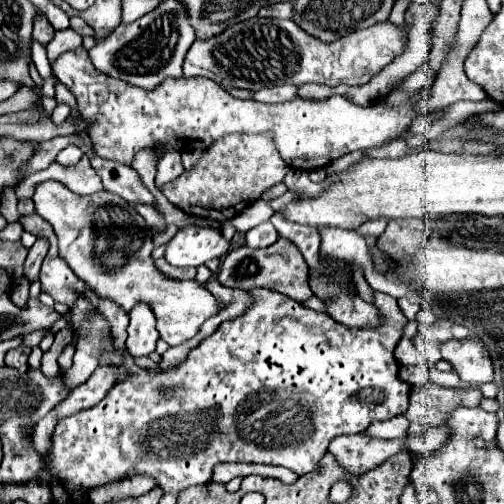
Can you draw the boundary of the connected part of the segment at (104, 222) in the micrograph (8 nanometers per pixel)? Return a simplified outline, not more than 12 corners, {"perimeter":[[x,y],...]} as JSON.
{"perimeter":[[36,185],[36,213],[94,295],[150,303],[170,347],[222,307],[152,263],[152,229],[104,189]]}

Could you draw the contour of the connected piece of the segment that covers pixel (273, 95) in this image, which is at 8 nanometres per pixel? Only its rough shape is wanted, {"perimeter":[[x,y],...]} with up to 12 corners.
{"perimeter":[[294,85],[268,87],[254,93],[262,103],[296,99]]}

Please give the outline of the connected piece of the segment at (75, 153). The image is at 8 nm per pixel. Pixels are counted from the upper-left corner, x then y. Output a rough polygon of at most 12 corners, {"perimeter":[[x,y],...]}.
{"perimeter":[[68,145],[58,153],[56,161],[74,165],[82,157],[78,145]]}

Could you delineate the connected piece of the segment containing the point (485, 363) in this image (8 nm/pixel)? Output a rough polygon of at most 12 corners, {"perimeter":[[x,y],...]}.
{"perimeter":[[478,339],[448,341],[442,359],[470,385],[492,381],[488,349]]}

